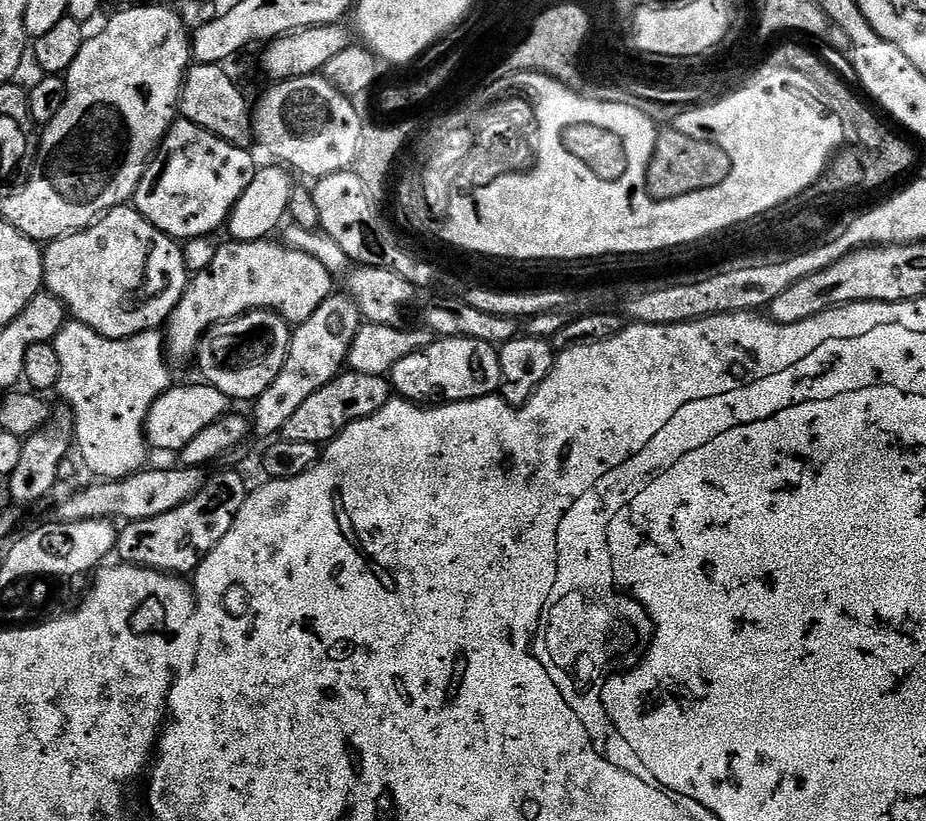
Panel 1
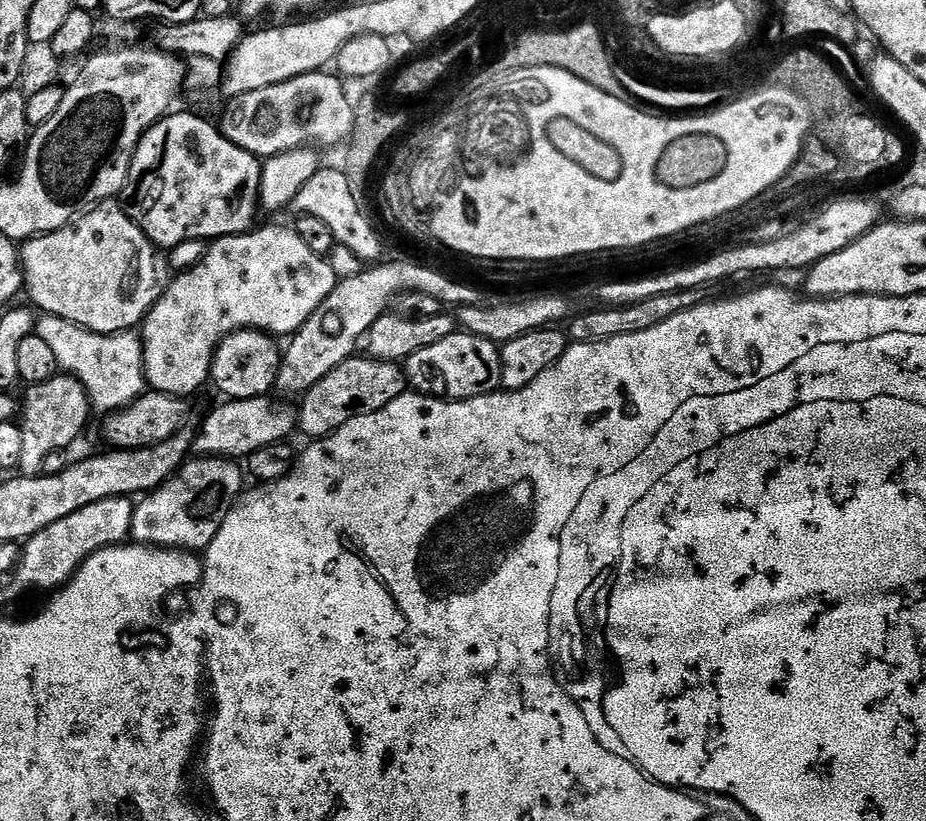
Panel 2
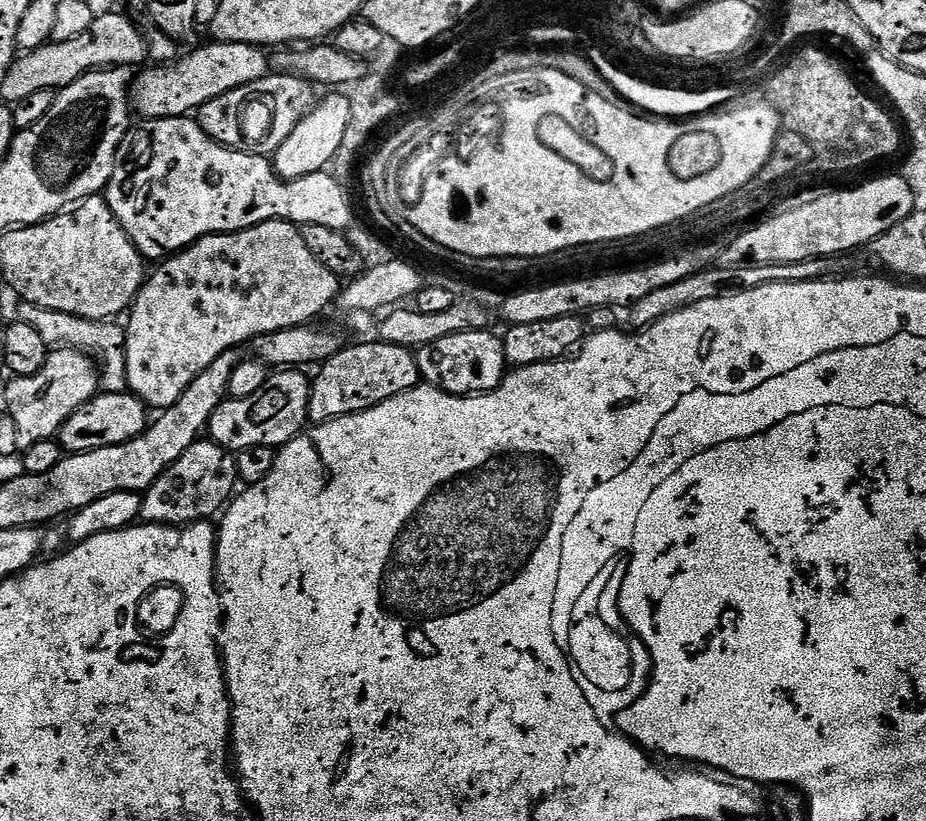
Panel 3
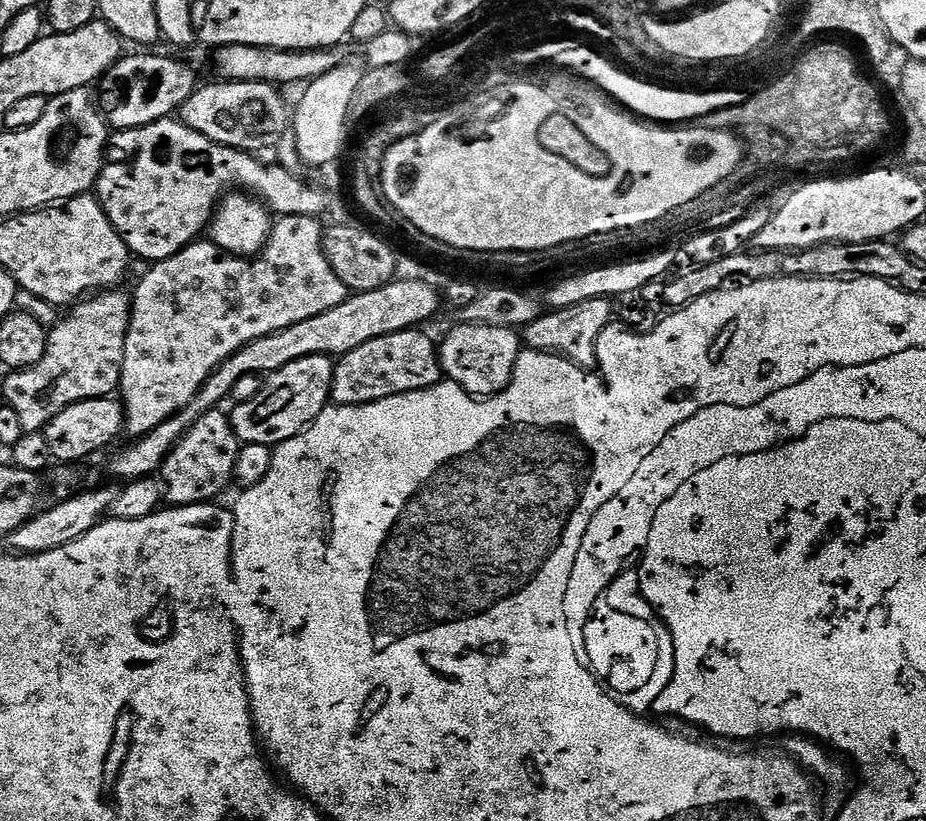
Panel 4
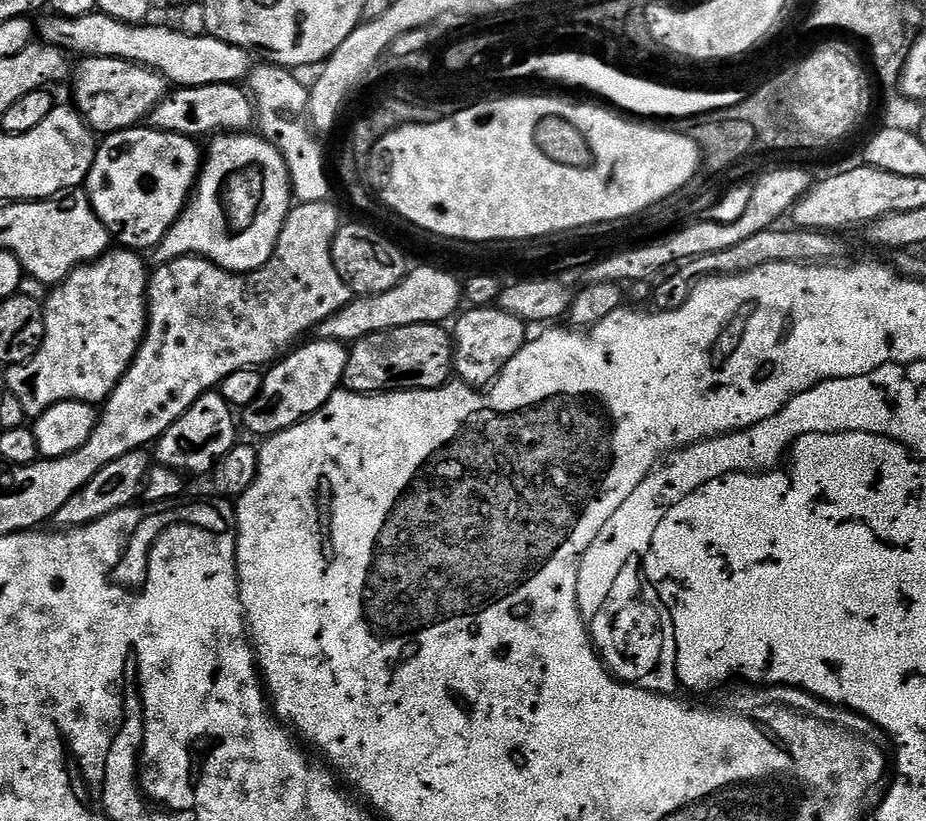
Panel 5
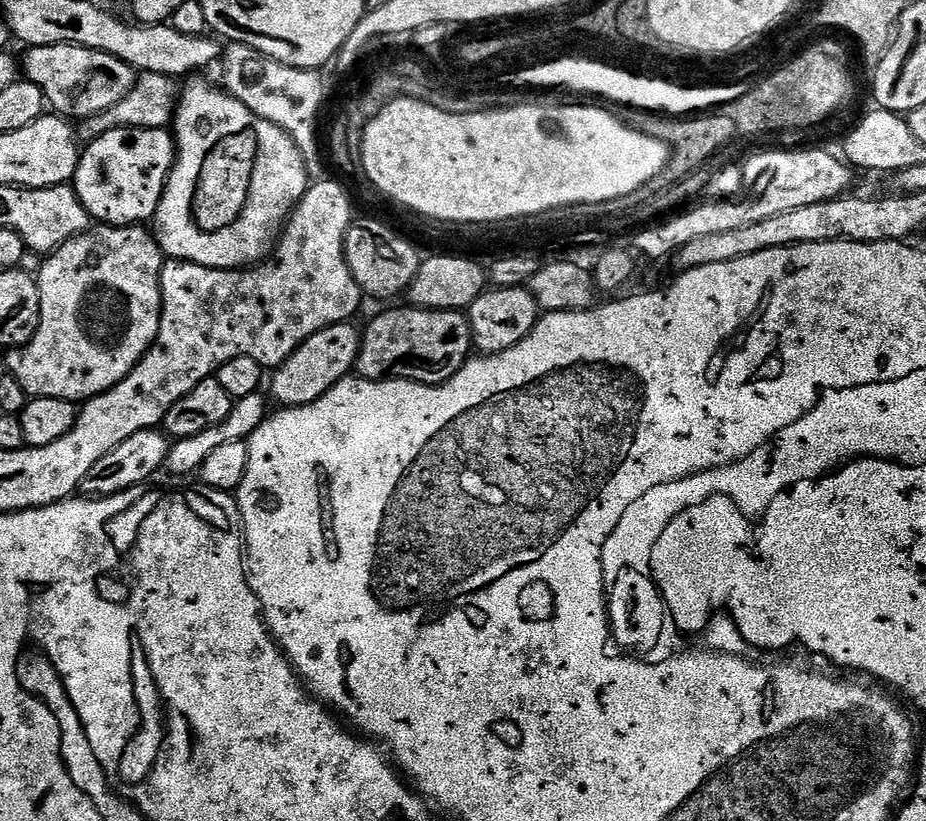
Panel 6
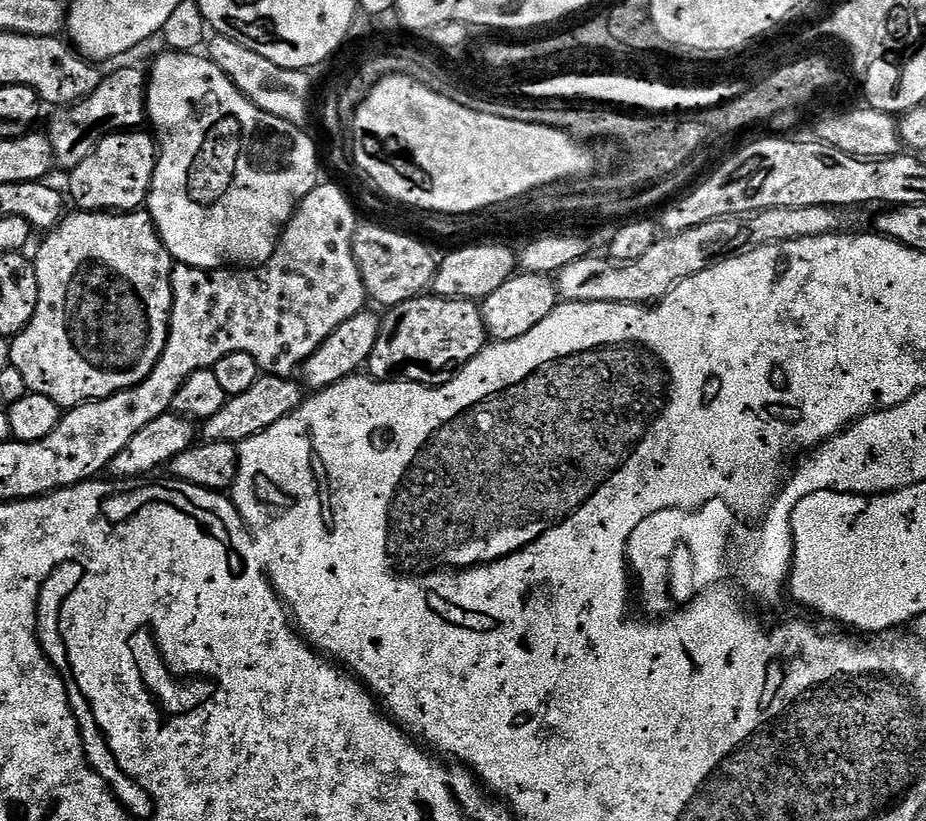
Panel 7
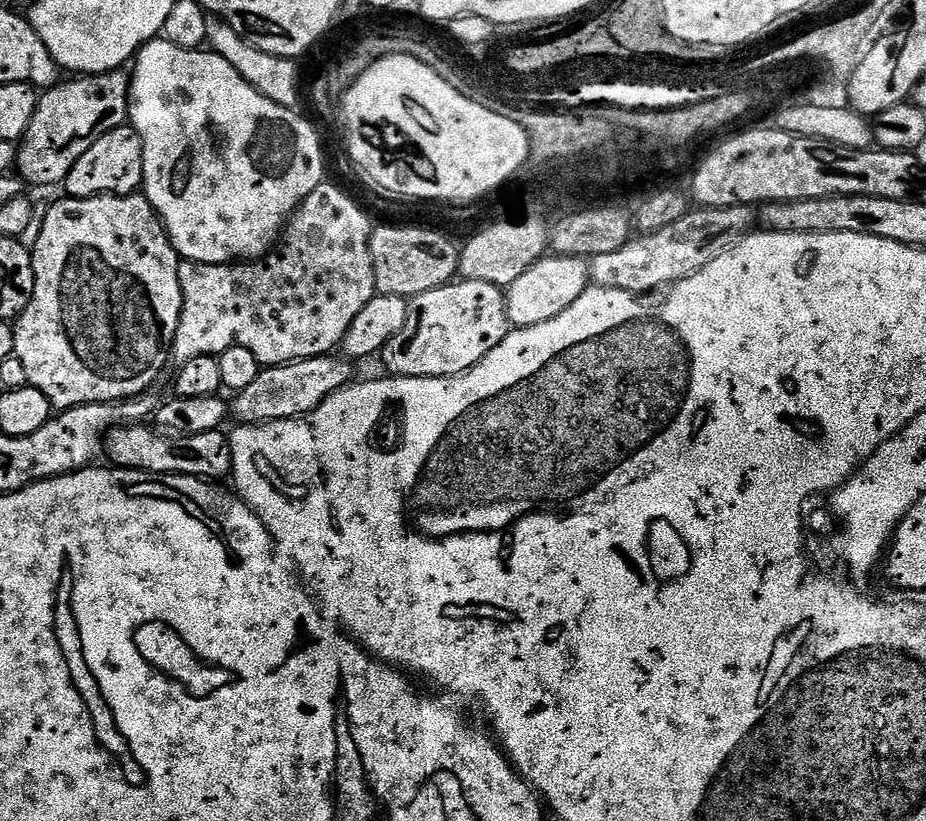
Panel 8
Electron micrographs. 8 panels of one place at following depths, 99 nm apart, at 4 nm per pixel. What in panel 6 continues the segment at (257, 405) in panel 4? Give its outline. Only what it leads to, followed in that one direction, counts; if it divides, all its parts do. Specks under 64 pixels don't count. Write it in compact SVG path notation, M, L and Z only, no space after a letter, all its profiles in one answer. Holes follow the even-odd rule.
M345 322L330 326L326 330L318 330L318 334L304 340L302 346L298 346L298 350L290 354L287 362L271 373L272 396L280 403L277 405L297 408L303 404L313 404L355 369L362 332L354 325L355 323Z

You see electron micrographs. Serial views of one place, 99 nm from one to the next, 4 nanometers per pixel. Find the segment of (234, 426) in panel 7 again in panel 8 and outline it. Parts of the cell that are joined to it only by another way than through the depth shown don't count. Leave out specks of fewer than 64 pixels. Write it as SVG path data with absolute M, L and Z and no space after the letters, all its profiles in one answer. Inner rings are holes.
M336 354L297 360L294 364L274 364L265 367L246 390L235 393L230 400L230 416L237 425L269 424L275 420L294 420L309 416L332 395L353 383L353 365Z

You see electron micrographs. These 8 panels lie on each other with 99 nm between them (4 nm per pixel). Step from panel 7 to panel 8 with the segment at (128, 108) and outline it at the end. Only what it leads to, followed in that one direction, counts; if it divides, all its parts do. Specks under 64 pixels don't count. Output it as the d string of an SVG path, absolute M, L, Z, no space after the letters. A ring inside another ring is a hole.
M127 71L81 75L79 78L68 79L70 80L65 79L39 93L32 126L19 141L14 168L15 171L20 171L19 179L25 185L37 184L40 188L47 184L63 185L74 162L78 162L78 158L82 158L82 154L86 154L86 150L90 150L90 146L94 146L98 138L129 123L130 76Z

